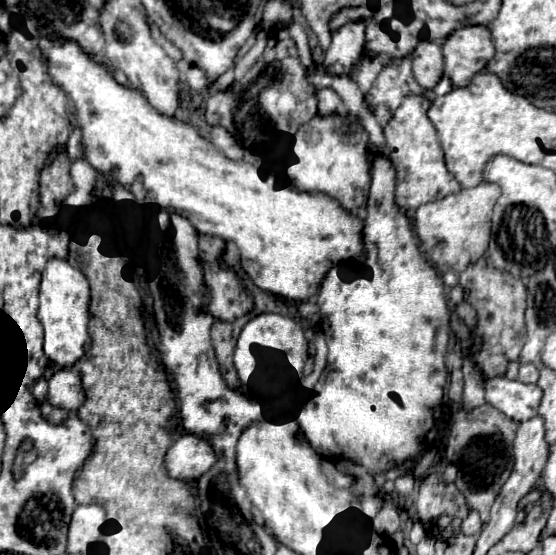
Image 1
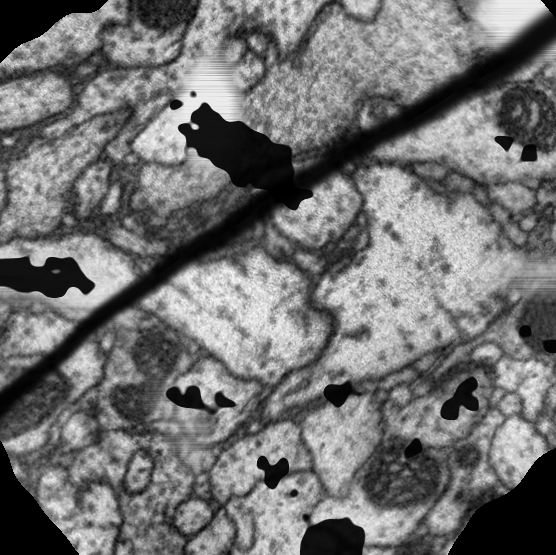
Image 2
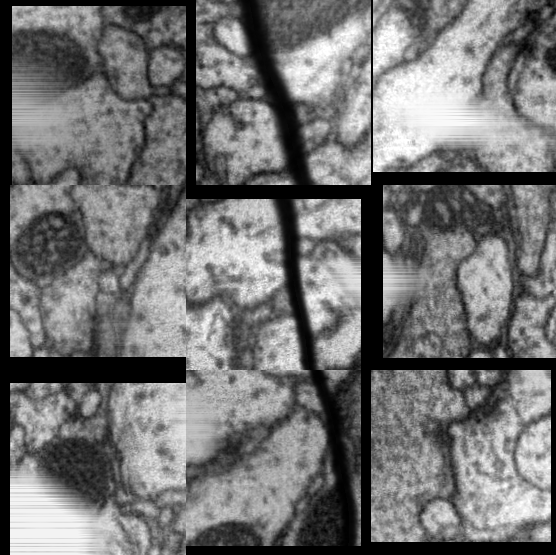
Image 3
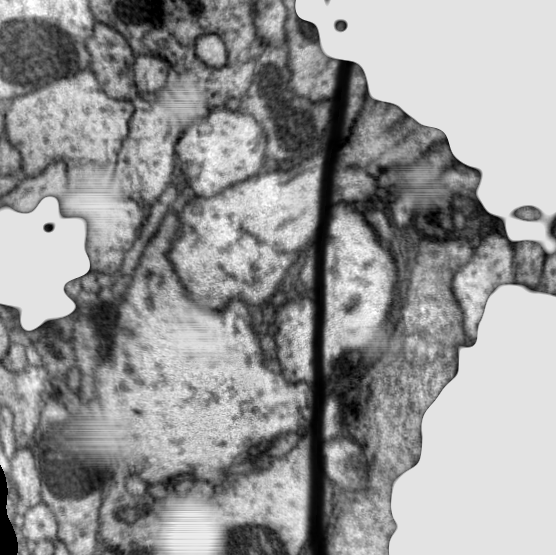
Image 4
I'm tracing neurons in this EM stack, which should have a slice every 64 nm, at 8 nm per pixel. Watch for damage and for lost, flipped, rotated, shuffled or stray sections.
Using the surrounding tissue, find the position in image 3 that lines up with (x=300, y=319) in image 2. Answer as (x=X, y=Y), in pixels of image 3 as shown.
(x=220, y=272)

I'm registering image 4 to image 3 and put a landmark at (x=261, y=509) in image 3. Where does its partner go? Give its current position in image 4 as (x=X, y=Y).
(x=286, y=515)

